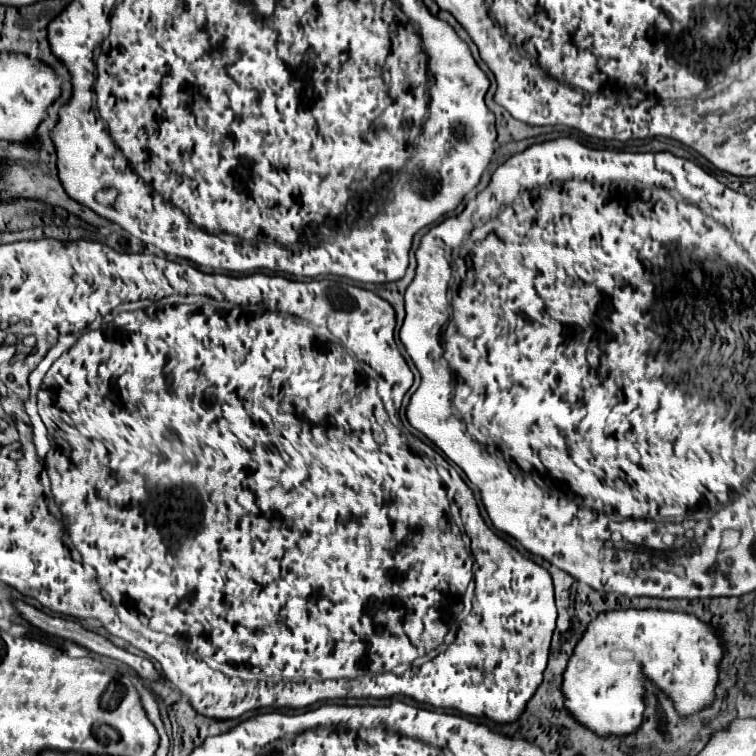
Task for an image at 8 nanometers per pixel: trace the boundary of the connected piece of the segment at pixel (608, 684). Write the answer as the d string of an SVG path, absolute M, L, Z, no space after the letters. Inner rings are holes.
M619 610L599 614L583 638L579 640L569 666L563 674L563 694L567 694L565 708L587 728L599 736L607 734L631 734L639 728L643 718L643 690L645 682L653 682L659 690L667 692L677 706L677 712L689 716L709 702L713 702L713 690L717 684L717 664L723 656L723 648L709 626L699 622L691 614L665 612L665 610Z

